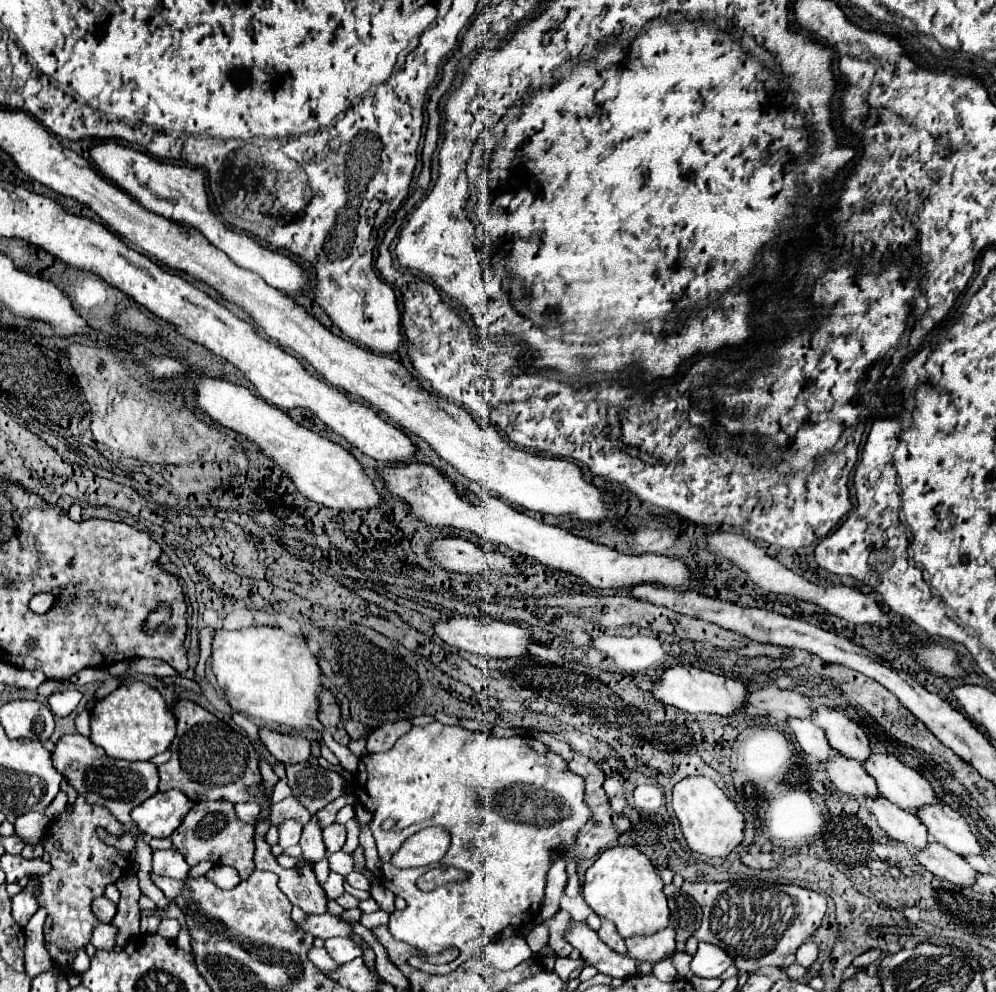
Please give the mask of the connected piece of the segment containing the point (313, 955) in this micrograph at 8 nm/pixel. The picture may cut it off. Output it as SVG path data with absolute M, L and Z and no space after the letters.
M312 947L312 949L308 951L308 959L310 959L318 969L322 969L324 973L330 971L330 969L334 969L334 967L338 967L338 965L332 961L332 957L328 957L328 951L326 951L324 947L322 947L322 949Z

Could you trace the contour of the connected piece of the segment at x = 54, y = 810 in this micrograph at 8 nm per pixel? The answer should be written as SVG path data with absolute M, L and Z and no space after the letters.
M60 791L52 803L45 809L45 814L50 819L55 819L67 806L68 797L65 792Z

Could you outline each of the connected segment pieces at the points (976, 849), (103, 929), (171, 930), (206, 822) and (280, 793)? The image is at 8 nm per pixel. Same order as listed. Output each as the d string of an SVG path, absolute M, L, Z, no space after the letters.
M942 801L920 807L916 811L916 817L926 825L928 833L950 851L958 855L968 855L968 853L980 855L980 845L972 835L972 831L968 829L966 821L962 817L946 815Z
M98 923L94 933L92 933L92 945L96 949L104 949L104 951L112 951L114 949L114 941L116 941L116 929L112 929L110 923Z
M162 919L160 927L158 927L158 935L162 935L162 937L174 939L178 935L178 931L180 931L180 923L176 919Z
M228 801L196 803L170 839L190 867L198 865L202 859L210 859L216 865L236 867L242 879L254 871L254 827L240 821L234 805Z
M282 777L282 779L274 785L274 791L272 791L272 803L278 803L278 801L282 801L282 799L288 797L288 795L292 795L292 791L290 791L290 787L288 787L286 777Z

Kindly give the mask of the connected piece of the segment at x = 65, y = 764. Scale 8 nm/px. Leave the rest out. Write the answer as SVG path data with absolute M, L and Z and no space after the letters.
M64 735L52 753L54 765L56 769L70 781L70 785L86 795L88 803L98 803L102 807L108 807L110 813L132 833L136 835L136 863L138 869L142 873L138 873L140 879L140 891L142 895L146 895L148 899L152 899L158 909L168 909L170 901L166 899L166 895L150 881L150 875L146 871L152 869L152 849L150 845L142 839L142 831L136 829L136 825L130 819L130 813L134 807L142 805L146 799L150 799L156 791L158 791L158 773L156 773L156 765L150 761L138 761L138 763L130 763L130 761L116 761L106 757L104 749L100 749L98 745L94 745L90 739L82 737L82 735Z

